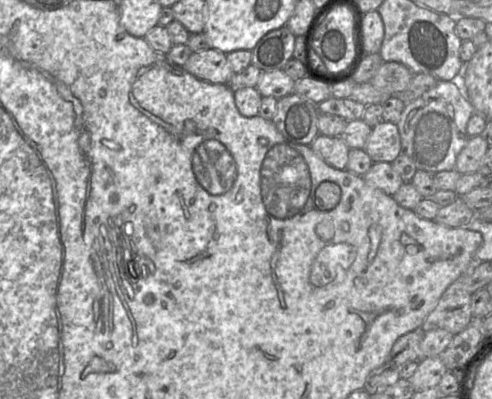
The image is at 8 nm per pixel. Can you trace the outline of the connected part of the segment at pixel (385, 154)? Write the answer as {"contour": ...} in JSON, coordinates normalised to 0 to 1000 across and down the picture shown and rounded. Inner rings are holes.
{"contour":[[[774,303],[760,318],[736,371],[758,406],[797,406],[815,383],[815,346],[805,308]]]}

